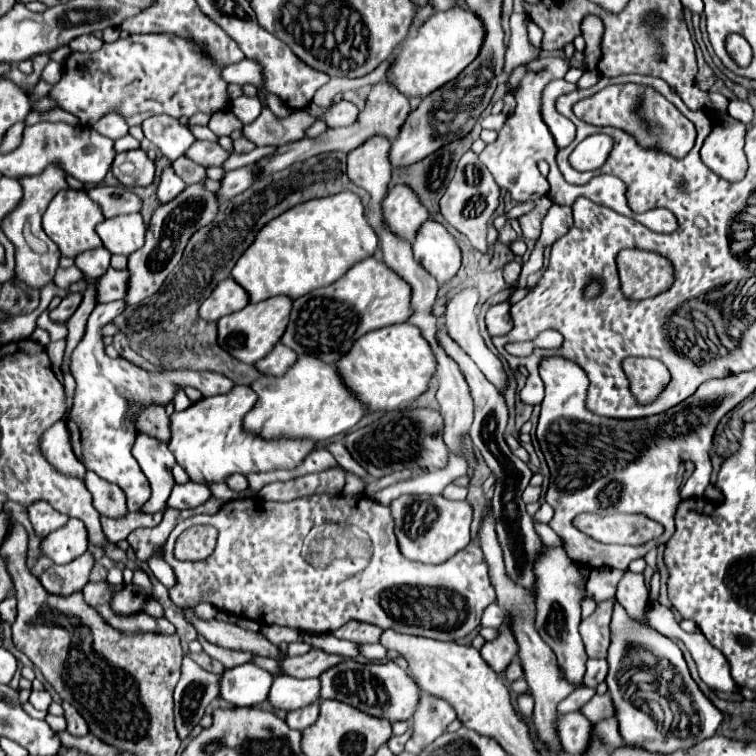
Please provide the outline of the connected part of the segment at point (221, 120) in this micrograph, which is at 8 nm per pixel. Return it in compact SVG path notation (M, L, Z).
M228 110L226 114L216 114L210 118L208 128L216 134L216 136L230 136L234 130L242 128L242 122Z

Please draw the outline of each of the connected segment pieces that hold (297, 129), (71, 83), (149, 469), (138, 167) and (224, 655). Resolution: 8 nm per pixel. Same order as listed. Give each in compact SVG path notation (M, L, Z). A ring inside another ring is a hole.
M264 108L252 124L244 126L244 136L256 146L284 146L304 138L304 128L312 122L314 120L306 112L292 112L286 118L278 118L270 108Z
M130 34L128 38L120 38L114 44L104 44L98 52L70 54L62 70L62 80L54 86L52 94L54 98L58 98L60 108L78 116L84 126L96 124L104 114L112 110L118 110L126 118L128 126L138 126L154 114L190 118L196 112L212 116L216 112L228 110L228 84L222 80L220 72L222 68L212 62L202 44L196 44L176 34Z
M144 432L136 434L136 442L132 446L132 456L138 460L140 468L144 470L144 474L152 486L152 496L140 508L140 512L154 514L158 510L164 510L166 496L170 496L170 482L174 482L174 478L172 478L174 456L170 454L170 450L164 442L156 440L154 436L144 434Z
M142 148L128 150L128 152L122 152L122 154L116 156L116 160L112 164L112 172L124 186L148 186L154 178L154 162L146 156L146 152ZM124 162L134 164L132 174L122 172Z
M198 634L197 640L202 645L203 650L212 658L220 661L226 669L251 662L256 657L250 652L233 651L210 644L201 634Z

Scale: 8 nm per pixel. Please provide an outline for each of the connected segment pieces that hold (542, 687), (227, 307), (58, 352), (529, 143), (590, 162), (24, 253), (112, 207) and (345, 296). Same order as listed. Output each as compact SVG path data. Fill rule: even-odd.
M484 508L482 512L482 520L480 520L480 528L478 528L478 544L480 544L480 550L484 552L484 560L488 564L488 574L490 574L490 580L492 580L492 586L496 590L496 602L506 610L508 618L510 618L510 632L514 634L516 642L518 642L518 656L520 656L520 664L524 668L524 678L528 682L528 688L534 696L534 724L536 724L536 732L538 732L538 738L540 736L556 736L554 734L554 714L556 712L556 706L560 700L564 700L572 690L574 686L570 686L556 662L556 656L552 652L552 648L540 638L540 634L536 632L536 626L534 626L534 616L536 616L536 606L534 606L534 594L516 584L508 574L506 574L506 568L504 568L504 558L502 558L502 548L500 548L500 542L498 542L498 536L496 536L496 526L494 526L494 514Z
M226 278L214 288L214 294L210 294L210 298L206 298L206 302L200 306L200 316L208 322L216 322L222 316L242 310L248 302L248 292L234 278Z
M64 338L64 340L58 340L58 342L50 342L50 344L46 346L46 352L48 352L48 356L50 356L52 368L54 368L54 372L58 374L58 378L60 378L60 364L62 364L62 356L64 356L65 348L66 338Z
M542 56L542 58L536 58L534 62L526 64L526 74L518 82L518 86L510 86L510 82L506 80L508 94L512 94L516 98L516 110L514 110L512 116L508 116L506 124L498 132L496 142L488 144L486 150L480 154L480 162L484 166L488 166L488 170L492 172L492 176L494 176L498 186L503 191L508 192L511 198L518 200L518 202L534 201L546 194L550 194L554 204L570 206L574 202L574 198L588 196L588 198L598 200L600 206L606 206L606 208L612 208L612 210L616 210L616 212L620 212L624 216L630 216L630 218L638 220L640 224L644 224L646 228L650 228L654 232L674 232L678 228L678 222L676 222L674 214L670 214L670 210L652 208L652 210L642 212L642 214L632 212L628 202L626 202L626 184L620 178L606 176L606 182L602 182L602 186L596 186L596 190L594 190L594 186L572 186L572 184L568 184L564 180L562 172L556 166L556 150L558 148L556 148L556 144L552 140L552 134L550 134L548 126L544 126L542 116L538 114L538 106L540 106L540 96L542 96L544 86L548 82L556 80L556 78L564 78L568 68L570 68L570 64L566 60L562 60L562 58ZM541 160L548 162L549 173L547 178L543 177L537 167L538 162Z
M592 134L592 136L584 138L570 154L572 168L576 168L580 172L598 170L606 162L606 158L612 150L612 144L614 144L612 138L606 134Z
M50 166L50 170L44 170L38 174L38 178L20 178L20 184L24 188L24 198L20 206L8 214L2 222L2 230L8 236L8 240L16 246L16 278L18 282L24 282L28 288L42 288L48 282L52 282L58 262L60 262L60 250L58 246L44 234L42 230L42 214L48 208L50 200L64 188L68 188L62 170L58 166ZM36 239L39 245L36 246Z
M122 184L118 186L92 186L88 190L88 196L100 204L106 218L114 218L120 214L132 214L142 210L142 200L126 190Z
M370 256L356 262L340 280L326 288L318 288L294 300L290 324L282 336L282 344L290 346L296 354L322 358L324 362L338 362L352 344L370 330L390 324L406 322L412 316L410 306L412 288L384 262Z

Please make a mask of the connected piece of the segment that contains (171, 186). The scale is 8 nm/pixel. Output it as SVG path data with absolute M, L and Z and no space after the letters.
M166 168L166 170L162 172L162 178L160 178L158 198L160 198L162 204L172 202L172 200L174 200L174 198L184 190L184 188L186 188L186 184L182 182L182 178L178 178L178 176L174 174L172 168Z

